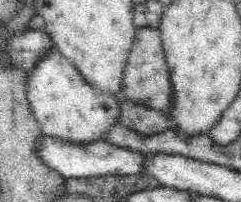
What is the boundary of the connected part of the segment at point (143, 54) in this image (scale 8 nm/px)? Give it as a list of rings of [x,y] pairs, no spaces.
[[[151,27],[136,28],[135,38],[123,71],[121,95],[125,99],[162,111],[167,115],[171,104],[169,78],[170,72],[165,60],[160,30]]]

